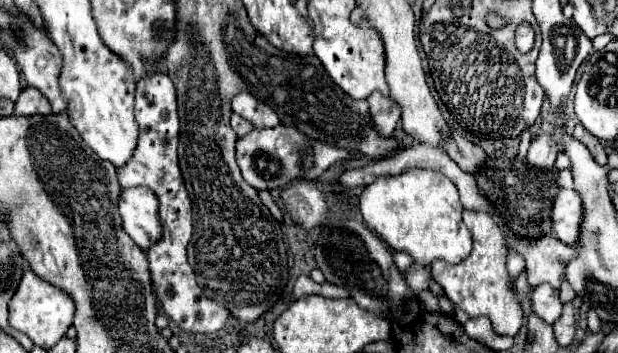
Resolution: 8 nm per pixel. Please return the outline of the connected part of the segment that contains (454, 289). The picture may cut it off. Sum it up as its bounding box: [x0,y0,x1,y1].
[431,210,523,336]

